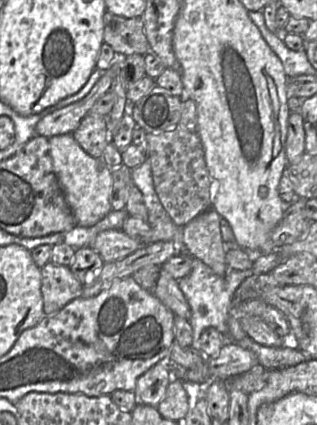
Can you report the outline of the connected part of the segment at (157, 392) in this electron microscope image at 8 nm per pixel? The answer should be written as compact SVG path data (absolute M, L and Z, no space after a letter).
M157 363L137 380L135 394L138 402L156 407L164 397L172 381L171 368L165 363Z

